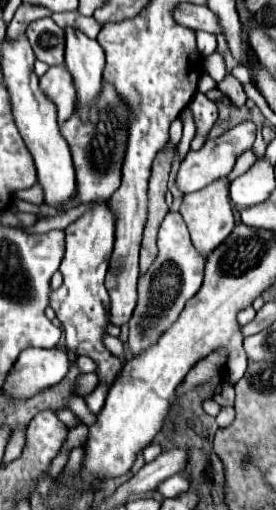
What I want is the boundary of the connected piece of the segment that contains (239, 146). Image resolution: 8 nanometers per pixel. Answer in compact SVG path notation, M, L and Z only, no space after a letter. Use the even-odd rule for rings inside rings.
M243 121L239 125L235 125L233 129L229 129L227 133L223 133L221 137L217 139L209 139L199 151L189 151L187 157L181 161L181 167L177 171L177 179L175 179L175 185L177 189L187 195L187 193L193 193L193 191L199 191L203 189L205 185L213 183L215 179L219 177L225 177L231 173L233 165L235 165L235 159L251 149L255 143L255 125L251 121Z

